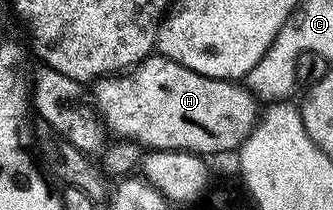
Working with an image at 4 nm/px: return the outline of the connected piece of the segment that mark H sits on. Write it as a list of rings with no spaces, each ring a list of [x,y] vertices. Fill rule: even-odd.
[[[152,55],[143,60],[140,64],[134,66],[130,71],[124,71],[118,75],[109,77],[100,77],[98,81],[94,82],[93,89],[95,89],[95,101],[93,100],[94,108],[97,110],[98,116],[102,120],[108,134],[114,135],[116,138],[124,141],[134,141],[140,147],[146,147],[148,150],[187,150],[190,153],[198,155],[208,155],[207,153],[227,153],[238,150],[239,146],[248,137],[255,128],[257,120],[257,109],[255,113],[255,106],[257,100],[255,95],[244,87],[238,80],[232,79],[230,81],[223,81],[219,77],[206,77],[197,71],[193,71],[189,67],[185,67],[176,61],[170,61],[168,57],[162,55]]]

